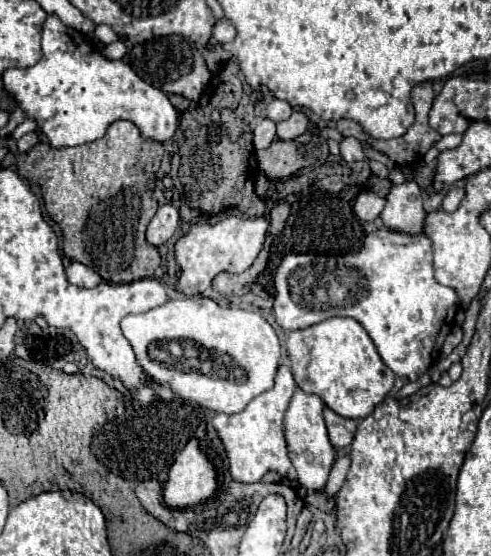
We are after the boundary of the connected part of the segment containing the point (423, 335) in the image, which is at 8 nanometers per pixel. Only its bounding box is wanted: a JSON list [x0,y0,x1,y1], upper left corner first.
[274,230,460,380]

